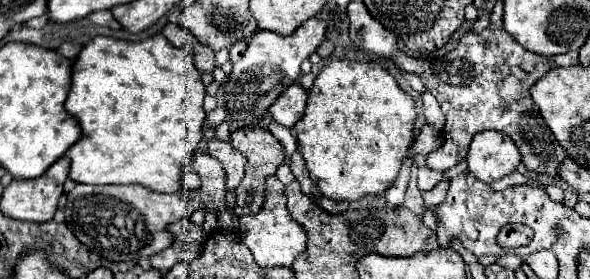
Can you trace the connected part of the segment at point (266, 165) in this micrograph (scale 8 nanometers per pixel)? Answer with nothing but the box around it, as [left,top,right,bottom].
[231,127,285,217]

